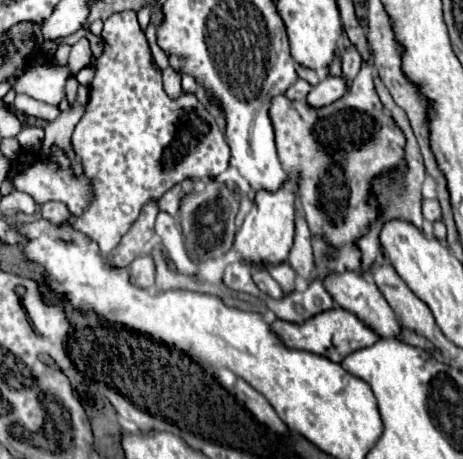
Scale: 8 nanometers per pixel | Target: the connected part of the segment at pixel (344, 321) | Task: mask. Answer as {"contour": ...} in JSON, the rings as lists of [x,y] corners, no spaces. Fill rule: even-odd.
{"contour":[[[336,306],[332,310],[326,310],[326,312],[320,312],[308,320],[304,320],[302,324],[294,324],[294,322],[288,322],[288,320],[280,320],[276,318],[272,324],[270,324],[272,332],[282,340],[282,344],[286,348],[296,348],[296,350],[308,350],[312,354],[318,354],[318,356],[324,356],[332,362],[342,362],[348,354],[360,350],[360,348],[366,348],[366,346],[372,346],[378,336],[366,328],[354,314],[350,314],[348,310]]]}

